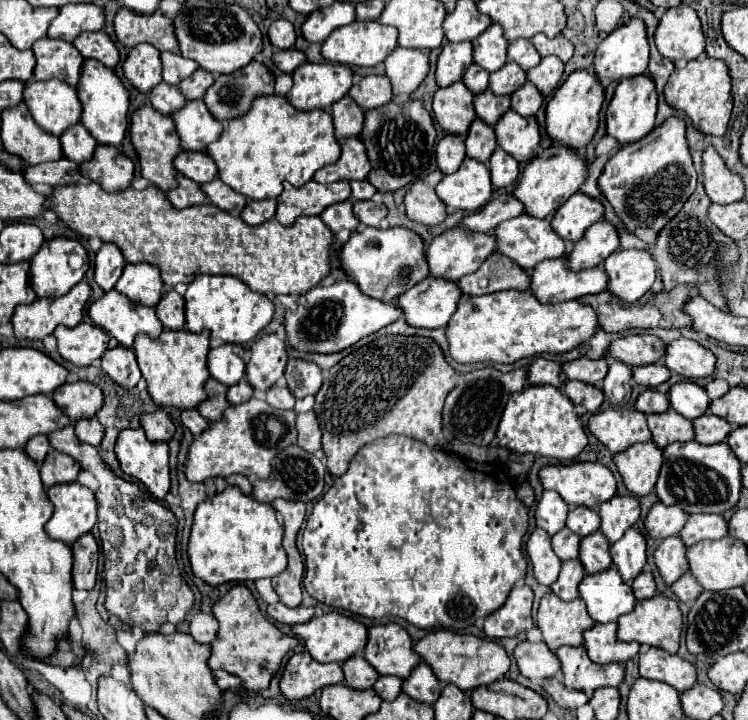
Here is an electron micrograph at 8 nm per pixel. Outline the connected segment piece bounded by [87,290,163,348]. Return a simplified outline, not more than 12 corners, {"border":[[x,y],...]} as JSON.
{"border":[[117,290],[89,306],[95,326],[133,348],[141,332],[163,326],[153,308],[133,304]]}

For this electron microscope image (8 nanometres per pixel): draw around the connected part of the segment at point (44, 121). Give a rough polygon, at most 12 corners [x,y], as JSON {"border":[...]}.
{"border":[[63,80],[27,82],[35,122],[61,136],[81,118]]}

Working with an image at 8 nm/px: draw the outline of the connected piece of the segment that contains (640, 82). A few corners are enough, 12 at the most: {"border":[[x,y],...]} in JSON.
{"border":[[647,74],[621,80],[607,134],[623,146],[655,128],[657,92]]}

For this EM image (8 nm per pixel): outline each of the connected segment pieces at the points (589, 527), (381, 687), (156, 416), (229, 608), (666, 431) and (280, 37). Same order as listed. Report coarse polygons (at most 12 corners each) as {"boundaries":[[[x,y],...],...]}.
{"boundaries":[[[579,506],[569,510],[567,528],[581,538],[597,532],[599,514]],[[381,676],[373,690],[391,702],[401,692],[401,678]],[[163,408],[141,416],[151,442],[167,442],[175,426]],[[247,586],[215,606],[209,668],[269,686],[297,646],[259,610]],[[673,410],[649,414],[653,442],[665,448],[695,436],[691,420]],[[275,20],[267,32],[279,50],[293,48],[295,30],[287,20]]]}

